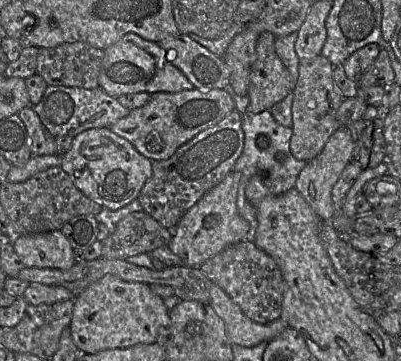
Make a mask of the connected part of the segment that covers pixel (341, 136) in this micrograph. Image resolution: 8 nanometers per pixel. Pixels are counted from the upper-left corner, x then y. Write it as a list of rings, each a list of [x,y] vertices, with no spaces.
[[[341,127],[332,134],[322,152],[307,162],[297,177],[296,189],[321,220],[331,221],[333,217],[332,189],[343,169],[353,160],[355,147],[349,129]]]

